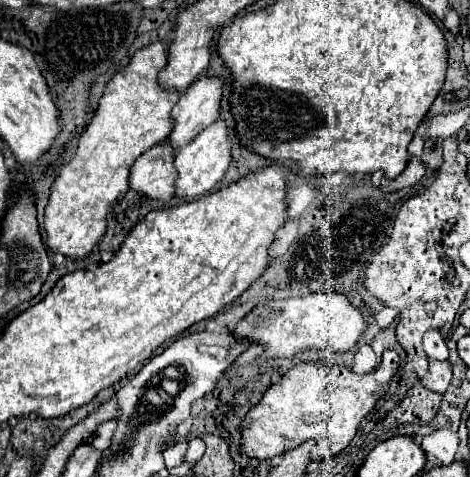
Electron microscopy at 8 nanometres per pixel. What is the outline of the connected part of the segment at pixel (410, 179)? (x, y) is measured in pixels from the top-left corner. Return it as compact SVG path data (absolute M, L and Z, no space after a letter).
M410 158L410 162L408 162L408 166L404 168L404 172L398 176L398 178L394 178L394 180L382 180L380 182L380 190L382 192L396 192L396 190L402 190L402 188L410 188L410 186L414 186L416 182L420 182L420 178L426 174L426 168L424 168L424 164L422 164L422 160L418 160L418 158Z

